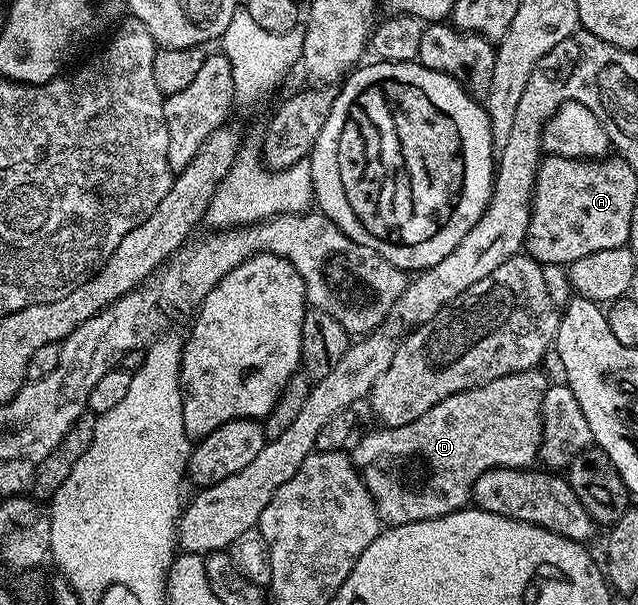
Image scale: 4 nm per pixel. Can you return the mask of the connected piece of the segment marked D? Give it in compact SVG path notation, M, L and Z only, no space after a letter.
M542 369L512 373L508 377L488 381L483 387L473 387L464 393L456 393L452 397L440 401L440 405L428 409L428 413L424 413L424 417L416 417L416 421L412 421L408 425L377 429L378 431L372 432L371 435L363 434L352 448L352 458L355 467L362 472L362 480L365 481L367 489L372 493L374 504L383 524L395 527L396 525L408 525L412 521L428 521L429 519L439 519L448 513L456 513L463 510L471 502L476 479L488 469L496 469L497 467L533 468L539 462L538 447L542 444L542 402L547 386L548 380L546 380L546 375Z

